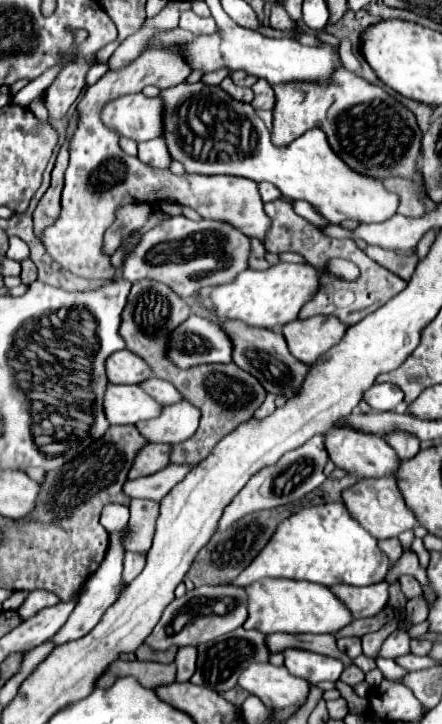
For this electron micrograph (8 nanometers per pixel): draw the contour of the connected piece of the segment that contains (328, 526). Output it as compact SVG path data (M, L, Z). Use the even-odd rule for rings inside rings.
M326 502L302 508L278 524L266 548L240 572L236 586L248 586L260 578L292 578L316 582L322 586L350 584L370 586L386 578L390 560L378 548L376 538L360 528L342 502Z

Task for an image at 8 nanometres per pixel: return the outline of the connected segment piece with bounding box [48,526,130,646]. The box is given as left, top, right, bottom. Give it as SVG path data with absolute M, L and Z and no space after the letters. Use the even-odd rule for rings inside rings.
M126 526L126 528L122 528L122 530L118 530L118 532L114 532L114 534L110 534L110 546L108 546L108 552L106 552L106 560L100 564L100 568L88 578L88 582L86 582L86 588L84 588L84 592L82 592L82 596L80 596L80 600L78 600L78 606L74 608L74 612L70 614L70 618L68 618L68 622L56 632L56 636L52 636L48 642L52 642L52 644L66 644L66 642L70 642L70 640L78 640L78 638L82 638L82 636L86 636L98 622L100 622L100 618L102 618L102 614L118 600L118 596L122 594L122 590L124 590L124 586L122 586L122 562L124 562L124 554L126 554L126 550L124 550L124 540L126 540L126 536L130 534L130 526Z

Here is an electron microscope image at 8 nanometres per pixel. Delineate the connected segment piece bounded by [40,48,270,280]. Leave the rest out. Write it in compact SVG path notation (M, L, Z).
M156 48L156 50L142 52L130 66L126 66L118 72L106 72L94 86L86 88L86 92L76 108L78 110L78 124L76 124L74 136L70 140L70 162L66 168L66 184L64 184L64 192L62 192L62 214L56 220L56 224L50 226L40 238L42 244L46 246L46 250L50 252L50 256L58 264L68 268L72 274L82 276L82 278L100 278L100 280L110 280L114 276L114 268L110 266L110 258L102 256L102 236L104 236L106 228L114 222L116 208L122 204L130 204L130 202L156 204L160 200L172 200L172 202L178 202L182 206L194 208L206 220L226 222L226 224L238 228L240 232L244 232L246 236L256 236L256 238L264 240L266 228L270 228L270 220L264 214L264 202L260 198L258 184L254 180L236 178L236 176L202 176L202 174L188 174L188 172L178 176L178 174L172 174L168 168L166 170L152 168L152 166L144 164L142 160L124 154L118 146L118 132L108 128L100 118L102 108L116 98L120 98L124 94L142 92L142 88L148 84L152 84L160 90L170 88L170 86L178 86L186 80L188 74L190 74L188 64L176 52L162 52L162 48Z

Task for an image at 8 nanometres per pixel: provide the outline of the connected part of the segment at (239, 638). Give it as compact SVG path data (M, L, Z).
M238 628L230 634L224 634L212 642L198 646L198 668L190 680L192 680L192 684L204 686L204 688L210 688L216 692L224 692L224 690L230 690L236 686L242 670L246 670L252 662L266 662L268 656L270 656L270 650L266 646L264 634Z

